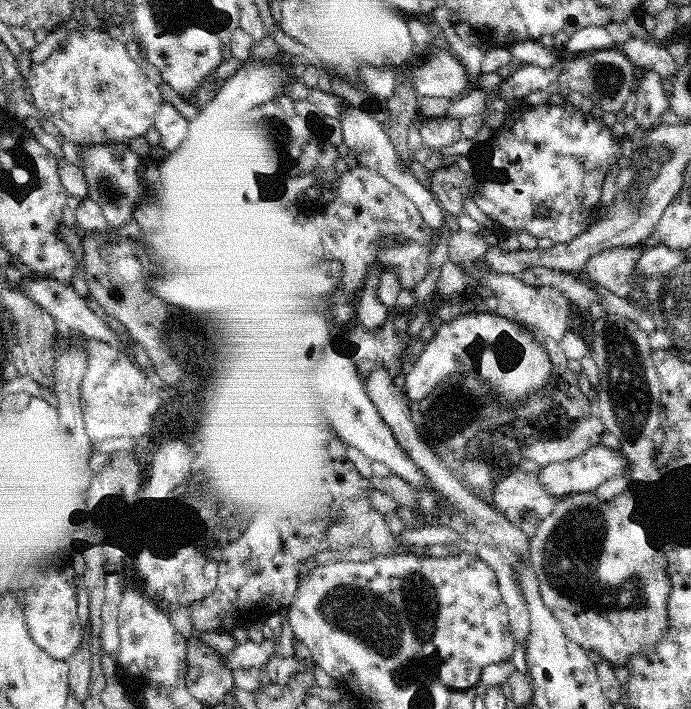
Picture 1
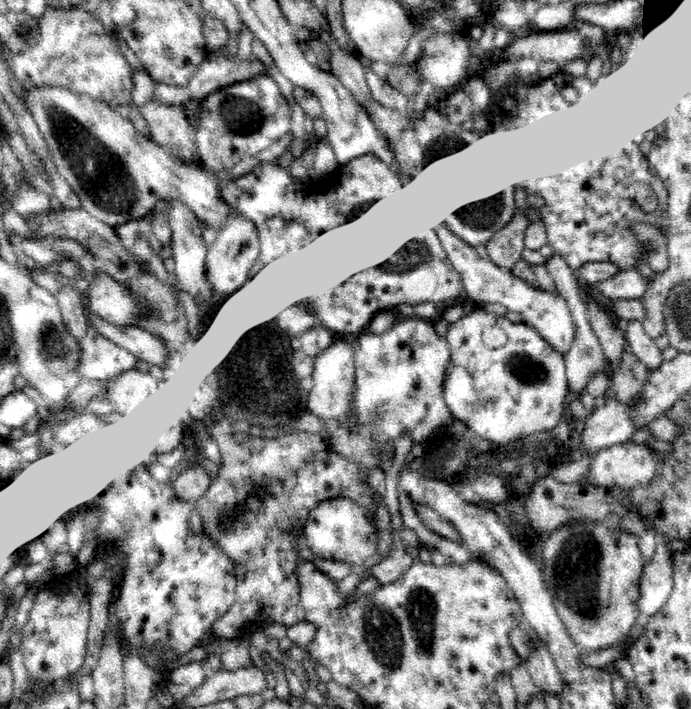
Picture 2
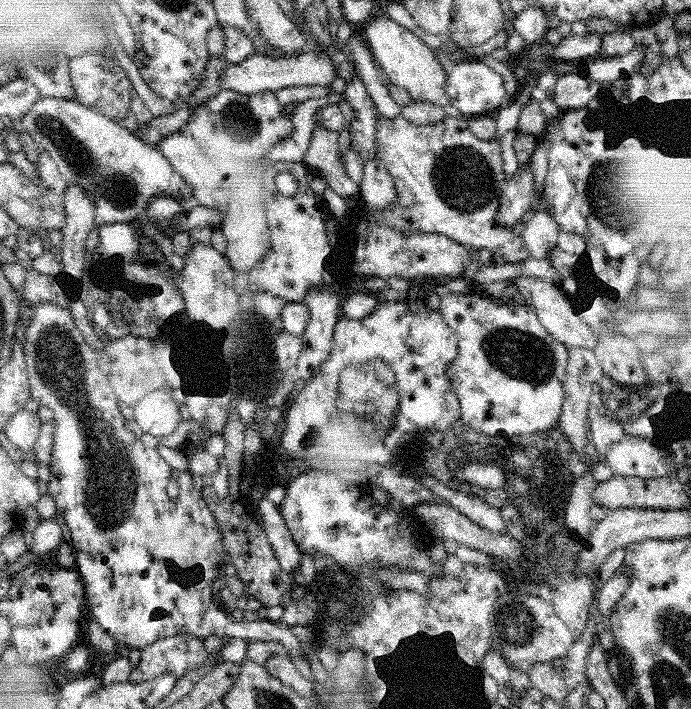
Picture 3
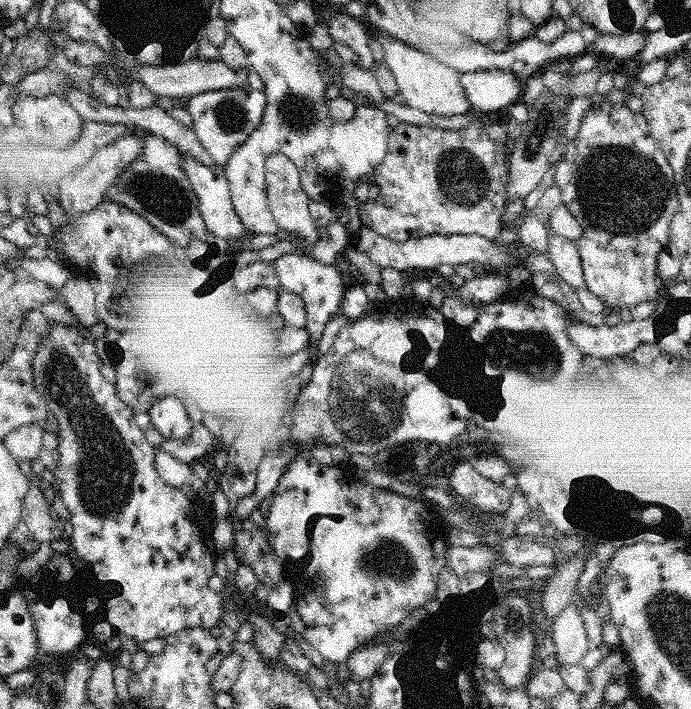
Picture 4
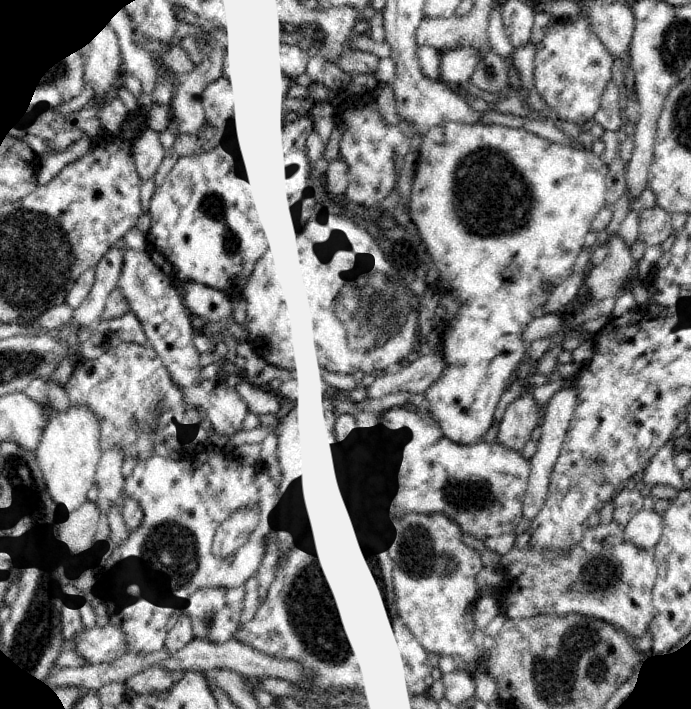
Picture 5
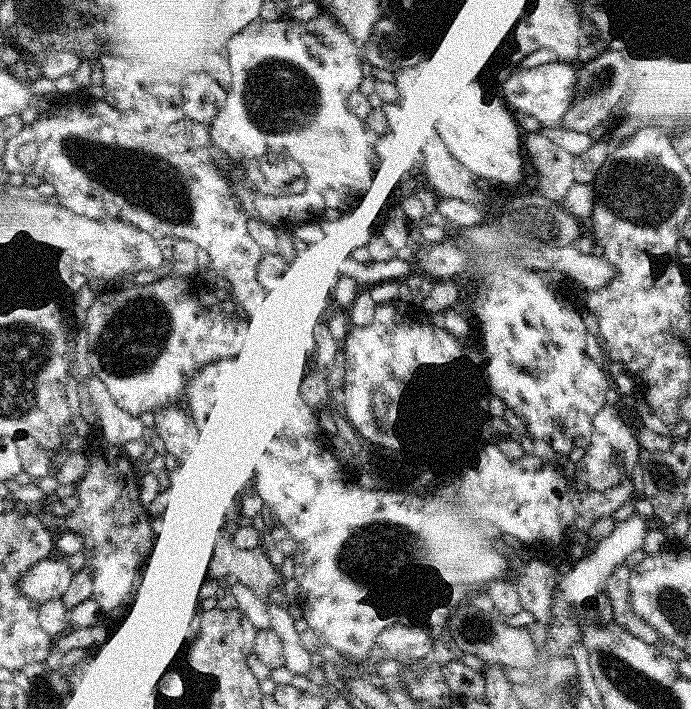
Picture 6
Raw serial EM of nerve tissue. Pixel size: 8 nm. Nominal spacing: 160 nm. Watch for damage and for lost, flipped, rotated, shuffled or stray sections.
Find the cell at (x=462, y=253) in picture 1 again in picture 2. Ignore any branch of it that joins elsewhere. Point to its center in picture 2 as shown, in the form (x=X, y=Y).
(x=506, y=247)

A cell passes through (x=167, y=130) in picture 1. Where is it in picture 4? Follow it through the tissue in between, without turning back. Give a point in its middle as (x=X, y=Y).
(x=216, y=206)

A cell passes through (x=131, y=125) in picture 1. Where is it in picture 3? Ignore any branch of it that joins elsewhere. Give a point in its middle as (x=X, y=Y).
(x=99, y=83)

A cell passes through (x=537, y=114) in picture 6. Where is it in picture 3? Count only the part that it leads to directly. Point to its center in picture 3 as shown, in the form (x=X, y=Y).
(x=476, y=90)

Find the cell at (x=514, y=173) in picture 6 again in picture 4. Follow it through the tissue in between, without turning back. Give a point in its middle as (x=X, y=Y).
(x=429, y=86)

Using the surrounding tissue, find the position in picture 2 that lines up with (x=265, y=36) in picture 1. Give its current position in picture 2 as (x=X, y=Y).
(x=255, y=21)

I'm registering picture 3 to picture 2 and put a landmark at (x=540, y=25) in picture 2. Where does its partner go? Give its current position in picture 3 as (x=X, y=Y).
(x=559, y=52)

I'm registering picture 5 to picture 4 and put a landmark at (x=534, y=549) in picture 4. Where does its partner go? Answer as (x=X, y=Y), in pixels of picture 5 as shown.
(x=384, y=81)

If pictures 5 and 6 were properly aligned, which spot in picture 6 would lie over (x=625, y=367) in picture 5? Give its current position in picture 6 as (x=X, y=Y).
(x=137, y=531)

